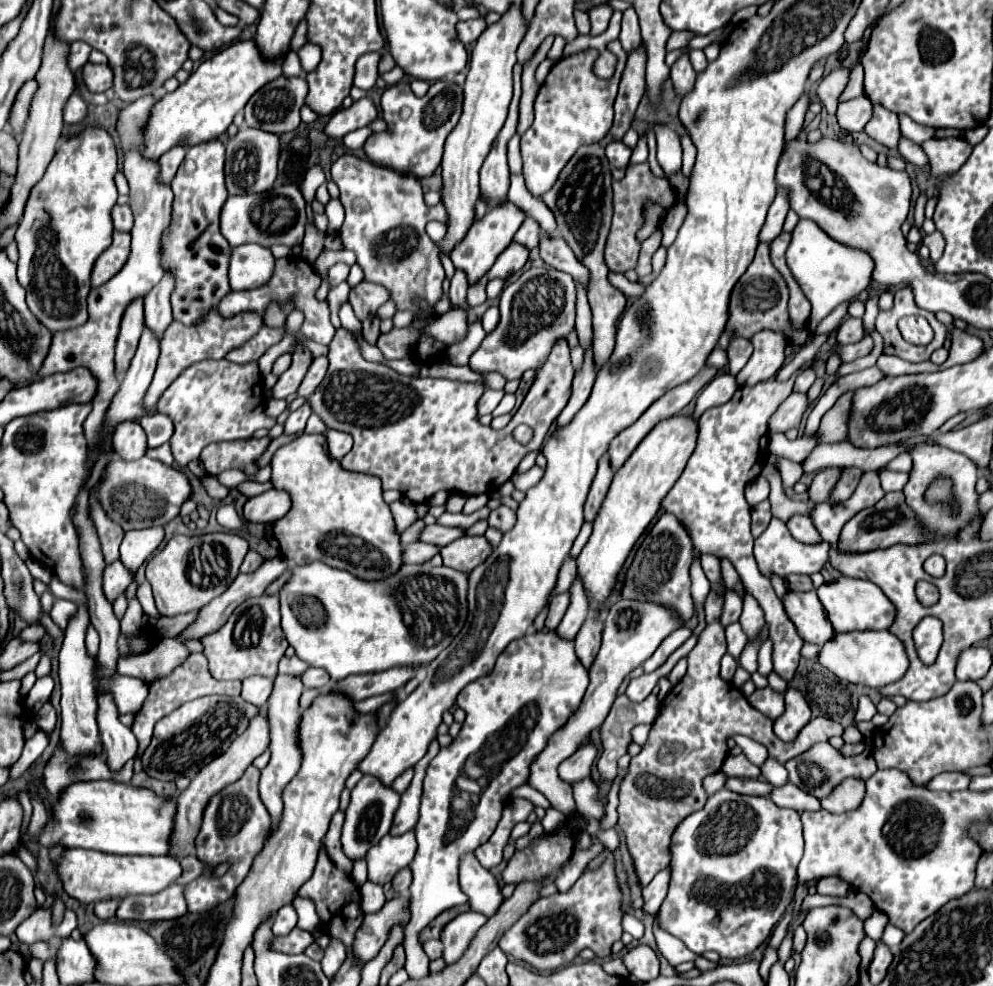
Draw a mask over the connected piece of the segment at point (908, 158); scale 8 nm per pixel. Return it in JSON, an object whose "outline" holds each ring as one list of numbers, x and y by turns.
{"outline":[[901,138,901,142,899,142,899,154,903,156,905,162,911,162,915,166,923,166,925,168,925,154,923,154,921,146,909,142,907,138]]}

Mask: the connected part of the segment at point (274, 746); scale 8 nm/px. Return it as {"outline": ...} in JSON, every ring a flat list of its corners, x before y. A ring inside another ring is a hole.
{"outline":[[277,674,273,682,273,692,267,700,267,720,269,720,269,750,271,750,271,760,267,768,261,770,261,780,259,780,259,792,265,808,269,810,273,818,273,826,277,824,277,816,281,816,281,790,293,780,293,776,299,770,301,764,301,752,297,750,297,742,293,740,293,730,297,730,297,714,301,714,299,708,299,696,303,692,303,684,297,676,287,676,287,674]]}

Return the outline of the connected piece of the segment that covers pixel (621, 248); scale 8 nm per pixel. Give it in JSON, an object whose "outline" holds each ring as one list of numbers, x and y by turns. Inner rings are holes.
{"outline":[[629,164,625,170,625,178,619,182,613,182,613,204,615,204,615,214,613,214,613,226,607,238,607,248,605,248,605,262,609,266,611,272,625,272,637,266,637,256,639,256,639,242,635,238,635,232,641,228,643,224,643,214,641,214,641,206,645,200,655,200,657,204,661,204,663,208,673,206,675,204,675,196,673,190,667,182,667,178,657,178,651,174,649,164]]}

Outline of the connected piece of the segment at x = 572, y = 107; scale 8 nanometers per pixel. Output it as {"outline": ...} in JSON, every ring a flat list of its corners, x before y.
{"outline":[[619,40,609,42,607,50,611,50,619,58,613,78,601,80,593,74,591,68,599,52,595,48,587,48,555,62,539,88,539,94,535,98,535,120,521,136,523,176,527,190,535,198,541,198,553,188,559,172,579,146,601,142,613,124,613,102,617,96,617,84,627,62,627,54,625,50,621,50]]}

